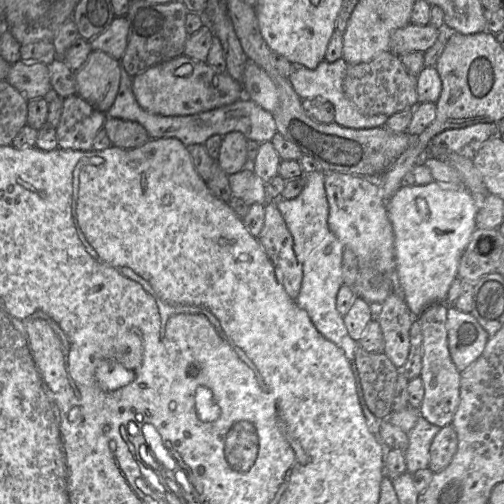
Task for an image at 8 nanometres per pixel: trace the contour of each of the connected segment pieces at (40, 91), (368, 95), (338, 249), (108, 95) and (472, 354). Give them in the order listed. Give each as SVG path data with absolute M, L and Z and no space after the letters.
M19 60L11 65L6 78L27 100L49 96L52 90L48 65Z
M390 50L377 55L367 63L347 65L342 81L345 96L363 115L384 114L388 117L407 108L414 108L418 103L416 78L409 74L400 57Z
M321 170L304 174L305 186L294 199L278 199L275 203L293 237L293 248L302 268L301 289L295 302L305 310L323 337L343 350L352 363L358 342L348 334L343 316L337 311L336 298L343 285L342 253L344 245L328 226L329 203L325 190L325 173Z
M92 51L85 63L75 71L76 94L96 110L106 113L117 96L120 61L102 51Z
M453 305L447 308L446 329L450 356L458 371L463 372L482 355L490 336L471 313L464 313Z

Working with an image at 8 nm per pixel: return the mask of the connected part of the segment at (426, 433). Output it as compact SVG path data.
M421 415L408 433L409 446L405 451L407 471L411 474L429 467L431 443L441 427L429 423Z

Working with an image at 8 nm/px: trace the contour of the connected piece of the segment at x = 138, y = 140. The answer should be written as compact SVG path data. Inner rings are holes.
M107 118L103 128L112 146L123 149L140 147L150 139L146 129L134 121Z

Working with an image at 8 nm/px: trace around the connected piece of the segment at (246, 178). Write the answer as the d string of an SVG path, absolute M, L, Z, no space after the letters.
M251 166L229 175L228 178L232 196L242 199L248 206L265 205L268 202L264 182L255 174Z

